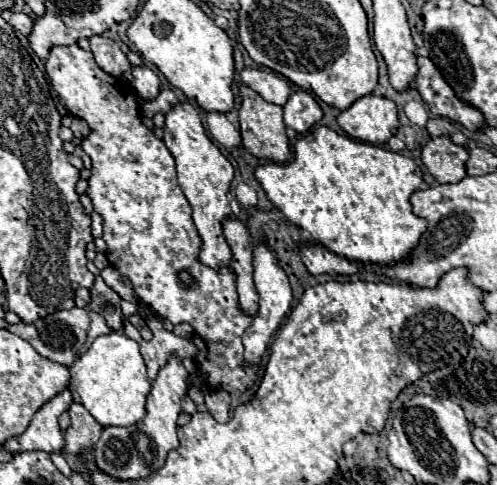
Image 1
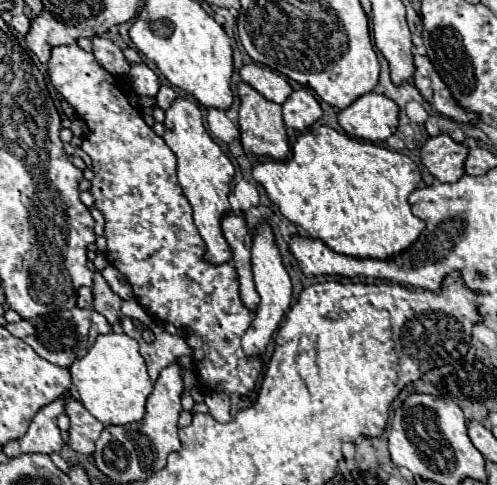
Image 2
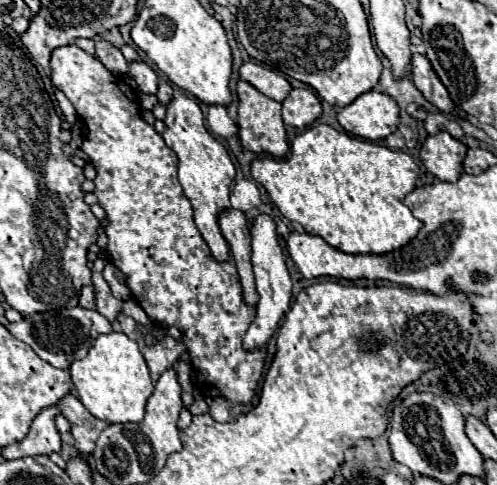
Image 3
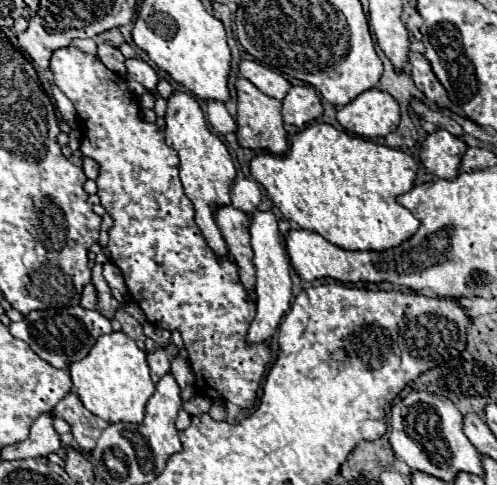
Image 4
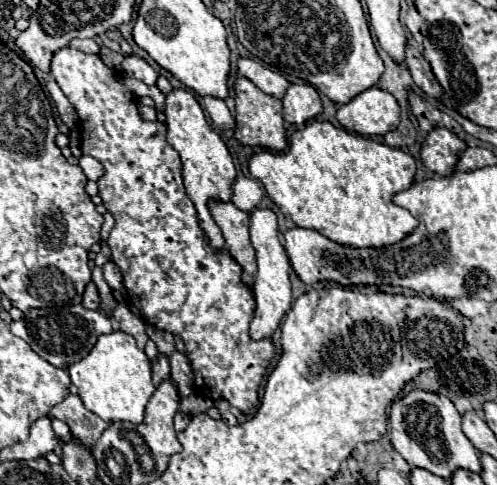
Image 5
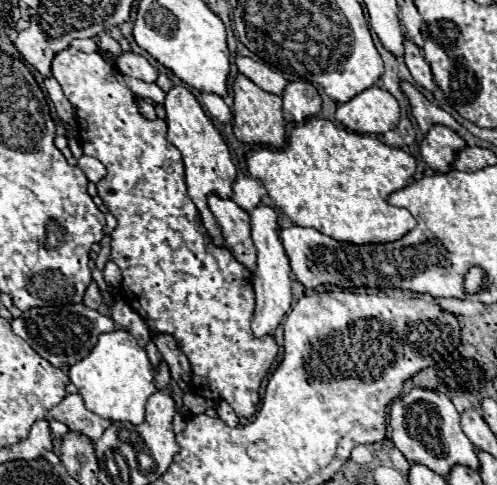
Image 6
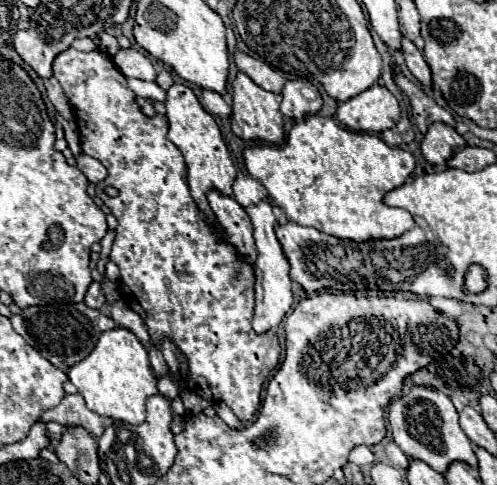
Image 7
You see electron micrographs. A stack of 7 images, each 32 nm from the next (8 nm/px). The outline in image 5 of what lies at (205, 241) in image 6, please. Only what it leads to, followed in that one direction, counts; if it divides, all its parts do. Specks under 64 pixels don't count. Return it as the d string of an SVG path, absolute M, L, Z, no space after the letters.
M72 46L68 48L62 48L54 54L52 58L52 68L50 72L54 74L56 78L56 84L62 88L62 92L66 94L66 98L74 104L76 112L78 112L78 118L80 118L80 130L82 130L82 140L80 140L80 150L82 154L88 154L92 158L96 158L102 166L104 166L104 174L98 178L98 196L102 198L102 204L106 206L106 210L114 216L116 224L110 232L110 238L108 238L108 246L110 246L110 252L112 252L112 262L120 268L122 272L122 278L124 278L124 286L126 286L126 294L128 294L128 304L136 306L140 312L142 312L142 318L152 324L154 328L158 330L166 330L166 332L172 332L172 334L178 334L182 340L184 340L184 346L186 346L186 356L190 360L190 366L192 366L192 372L194 372L194 392L200 394L200 396L206 396L206 398L212 398L212 400L226 400L230 402L234 408L238 408L240 412L252 412L258 404L258 388L260 388L260 382L268 370L268 364L274 356L274 344L272 340L264 338L264 340L252 340L250 334L248 334L248 328L250 328L250 320L254 316L254 308L256 308L256 302L252 300L252 290L248 286L242 284L240 276L242 276L242 268L240 264L228 254L228 252L218 252L214 250L210 244L208 244L208 238L204 236L202 228L198 226L198 220L196 220L196 208L192 204L192 200L186 196L186 190L184 190L184 184L182 184L182 162L180 162L180 154L166 142L166 126L160 124L160 122L148 122L148 120L142 120L140 118L140 112L138 112L138 104L136 104L136 98L134 94L124 86L122 82L122 76L108 68L102 58L98 54L84 54Z

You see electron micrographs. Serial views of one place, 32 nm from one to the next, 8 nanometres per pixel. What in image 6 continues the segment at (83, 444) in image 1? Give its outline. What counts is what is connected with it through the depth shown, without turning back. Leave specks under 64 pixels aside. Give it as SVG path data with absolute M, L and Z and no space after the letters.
M68 394L58 406L54 406L46 414L46 420L60 420L68 424L72 432L80 432L88 436L92 442L96 442L102 436L102 432L112 424L110 420L104 420L90 412L78 394Z

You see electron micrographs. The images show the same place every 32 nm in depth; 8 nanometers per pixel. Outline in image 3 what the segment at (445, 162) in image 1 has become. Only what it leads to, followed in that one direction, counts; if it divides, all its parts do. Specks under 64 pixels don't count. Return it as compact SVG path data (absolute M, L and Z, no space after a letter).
M440 132L426 138L420 150L420 158L438 180L456 182L462 174L462 160L466 150L468 148L460 140L454 140L448 132Z

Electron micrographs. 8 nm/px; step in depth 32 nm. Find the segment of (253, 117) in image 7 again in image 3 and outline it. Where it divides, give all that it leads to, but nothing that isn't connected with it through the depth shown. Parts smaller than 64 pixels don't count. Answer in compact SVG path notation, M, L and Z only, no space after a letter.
M240 80L238 82L238 128L240 128L240 144L244 150L256 152L256 154L268 154L268 156L286 156L288 154L288 138L286 138L286 128L282 122L282 104L276 100L266 98L260 94L252 84Z

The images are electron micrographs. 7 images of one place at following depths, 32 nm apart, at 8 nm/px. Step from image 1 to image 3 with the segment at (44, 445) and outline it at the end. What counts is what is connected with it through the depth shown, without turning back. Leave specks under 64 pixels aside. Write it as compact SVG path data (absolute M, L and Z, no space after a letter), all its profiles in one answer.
M56 404L52 408L44 408L44 412L40 412L34 418L28 436L22 442L16 442L16 444L2 448L4 458L12 460L12 458L22 458L22 456L60 452L62 440L60 440L60 434L56 430L56 424L54 424L54 418L58 414L60 414L60 408Z

